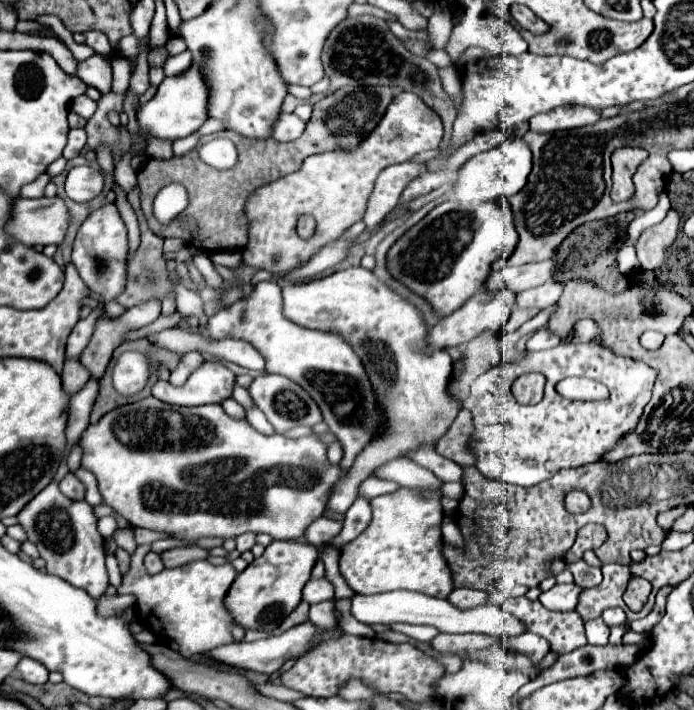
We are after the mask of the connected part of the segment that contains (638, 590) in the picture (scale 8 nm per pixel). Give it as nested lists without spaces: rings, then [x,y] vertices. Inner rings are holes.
[[[632,577],[628,582],[625,594],[623,594],[623,600],[625,600],[625,604],[627,604],[631,610],[639,612],[646,604],[647,598],[649,598],[652,590],[653,586],[649,581],[643,578]]]

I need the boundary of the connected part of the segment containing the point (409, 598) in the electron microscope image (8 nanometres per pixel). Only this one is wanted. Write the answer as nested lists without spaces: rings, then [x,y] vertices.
[[[407,590],[373,594],[373,596],[355,594],[351,600],[351,614],[365,624],[393,624],[393,622],[429,624],[429,626],[435,626],[439,632],[449,632],[449,634],[475,632],[475,634],[491,634],[491,636],[519,636],[525,632],[525,626],[517,618],[509,616],[501,606],[483,604],[471,610],[459,610],[447,600],[431,598],[419,592],[407,592]]]

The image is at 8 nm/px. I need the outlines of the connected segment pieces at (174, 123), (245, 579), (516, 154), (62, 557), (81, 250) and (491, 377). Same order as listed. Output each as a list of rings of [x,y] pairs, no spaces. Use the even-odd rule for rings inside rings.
[[[191,64],[185,72],[177,76],[167,76],[159,88],[157,94],[139,110],[139,134],[143,138],[165,138],[165,140],[177,140],[185,138],[193,132],[197,132],[205,120],[209,118],[209,86],[205,84],[205,78],[197,64]]]
[[[273,540],[265,548],[263,556],[255,558],[235,578],[225,598],[235,624],[241,624],[243,628],[255,628],[255,630],[273,630],[301,602],[301,590],[307,584],[317,558],[319,558],[319,550],[313,544]]]
[[[509,136],[497,148],[469,158],[461,166],[457,184],[453,190],[447,192],[447,198],[461,202],[487,202],[487,200],[499,200],[503,196],[511,198],[527,184],[531,168],[533,168],[533,158],[529,144],[521,136]]]
[[[51,482],[41,490],[25,508],[17,514],[21,528],[27,532],[29,542],[39,550],[39,556],[45,560],[45,570],[67,580],[71,586],[83,588],[95,600],[101,598],[109,586],[105,570],[105,540],[97,532],[97,516],[93,508],[81,500],[75,502],[61,494],[59,484]]]
[[[107,204],[99,210],[95,210],[79,228],[75,244],[73,244],[73,258],[81,280],[87,284],[91,292],[97,292],[103,302],[115,300],[127,284],[127,228],[121,220],[121,214],[115,204]]]
[[[595,342],[559,344],[545,352],[527,352],[519,362],[495,366],[473,382],[469,396],[463,400],[463,408],[473,414],[469,448],[475,456],[475,468],[485,478],[515,486],[535,486],[561,468],[577,468],[597,462],[605,452],[615,448],[625,434],[637,428],[643,406],[651,400],[655,378],[657,372],[651,366],[641,360],[617,356],[613,350]],[[531,372],[545,376],[545,396],[535,406],[523,406],[513,398],[511,386],[519,376]],[[567,376],[587,376],[603,382],[611,390],[609,400],[565,400],[555,392],[555,384]]]

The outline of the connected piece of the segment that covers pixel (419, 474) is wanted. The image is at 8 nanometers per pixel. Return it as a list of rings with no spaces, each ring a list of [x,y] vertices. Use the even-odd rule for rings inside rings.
[[[409,458],[389,460],[389,462],[381,464],[379,468],[375,468],[371,476],[383,478],[383,480],[393,480],[399,486],[407,486],[407,488],[425,488],[425,490],[441,488],[441,482],[435,480],[433,472],[413,464]]]

